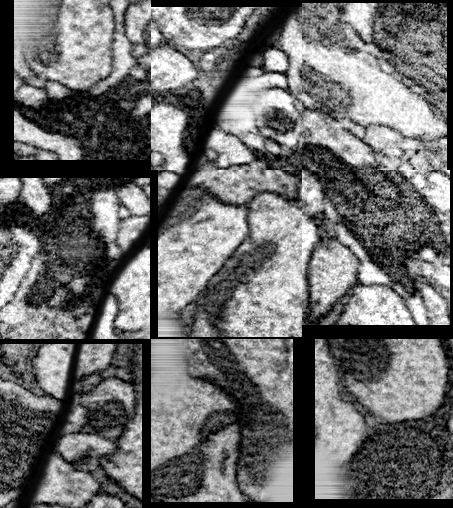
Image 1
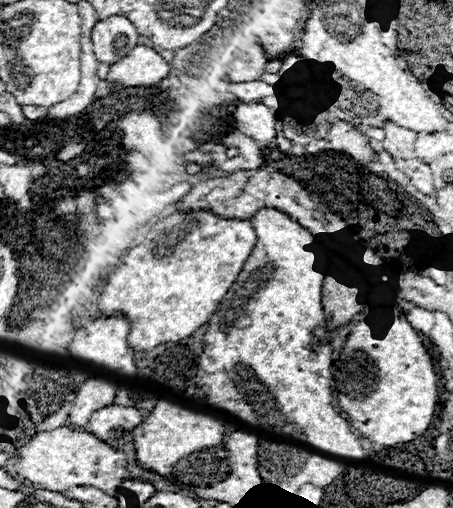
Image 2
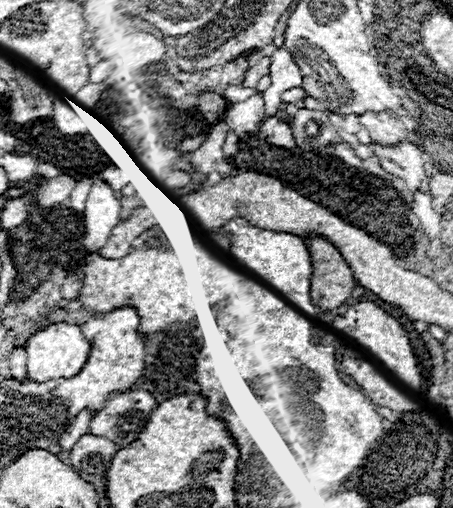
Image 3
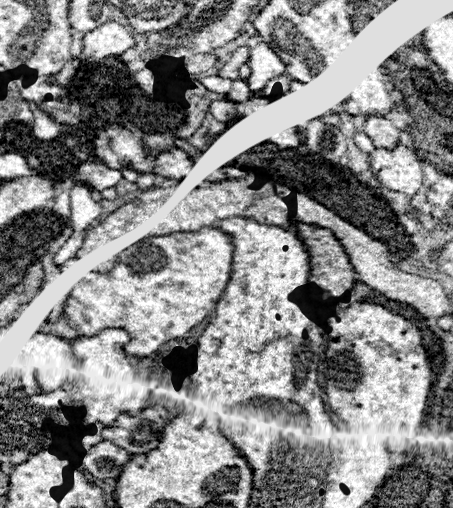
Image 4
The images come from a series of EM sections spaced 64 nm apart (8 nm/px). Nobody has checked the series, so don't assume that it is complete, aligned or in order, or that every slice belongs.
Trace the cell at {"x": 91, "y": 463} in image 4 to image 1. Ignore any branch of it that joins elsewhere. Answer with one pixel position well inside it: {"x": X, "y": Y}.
{"x": 83, "y": 450}

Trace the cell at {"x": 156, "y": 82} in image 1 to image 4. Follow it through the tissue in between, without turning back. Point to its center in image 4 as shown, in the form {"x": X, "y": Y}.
{"x": 111, "y": 39}

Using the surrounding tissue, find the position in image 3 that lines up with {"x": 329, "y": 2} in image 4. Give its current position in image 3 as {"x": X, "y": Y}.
{"x": 343, "y": 15}

